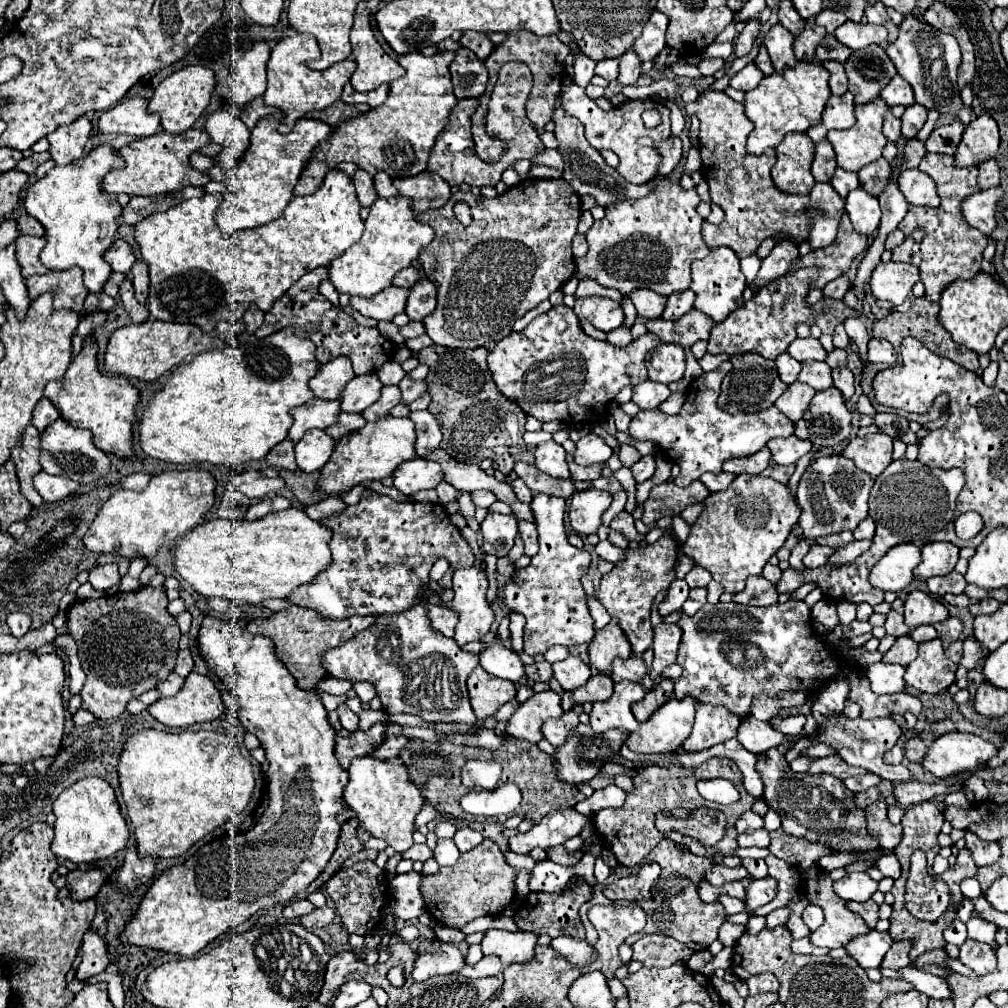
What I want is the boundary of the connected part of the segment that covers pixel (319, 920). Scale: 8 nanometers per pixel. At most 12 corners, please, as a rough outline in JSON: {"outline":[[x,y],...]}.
{"outline":[[331,907],[313,909],[299,917],[305,929],[323,929],[335,919]]}

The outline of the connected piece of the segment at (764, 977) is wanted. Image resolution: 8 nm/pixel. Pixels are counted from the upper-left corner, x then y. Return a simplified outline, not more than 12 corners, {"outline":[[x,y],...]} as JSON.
{"outline":[[769,971],[749,977],[749,995],[779,991]]}

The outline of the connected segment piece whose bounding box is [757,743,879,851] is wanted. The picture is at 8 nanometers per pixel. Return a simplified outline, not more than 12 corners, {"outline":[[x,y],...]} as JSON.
{"outline":[[791,745],[759,755],[783,831],[833,851],[879,849],[833,775],[793,773]]}

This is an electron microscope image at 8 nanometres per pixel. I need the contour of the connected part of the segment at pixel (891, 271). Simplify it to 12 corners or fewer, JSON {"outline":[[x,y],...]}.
{"outline":[[877,265],[869,285],[897,307],[919,281],[915,265]]}

